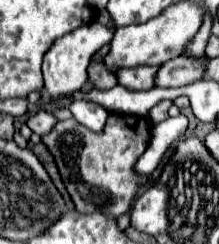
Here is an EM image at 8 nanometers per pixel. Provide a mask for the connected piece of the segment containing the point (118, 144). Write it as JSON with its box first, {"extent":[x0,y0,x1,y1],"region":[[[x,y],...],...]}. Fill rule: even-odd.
{"extent":[42,113,152,219],"region":[[[110,113],[104,131],[96,133],[76,123],[74,119],[58,121],[56,127],[42,137],[56,159],[62,181],[80,213],[102,213],[112,219],[126,215],[130,205],[144,185],[150,183],[148,175],[134,171],[138,157],[144,153],[152,137],[152,125],[146,117]],[[72,161],[78,171],[72,171]]]}

